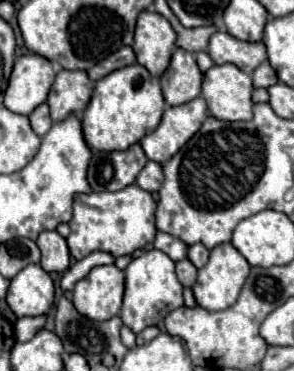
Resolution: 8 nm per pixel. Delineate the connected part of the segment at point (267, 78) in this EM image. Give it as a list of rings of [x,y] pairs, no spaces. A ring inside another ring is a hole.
[[[263,61],[255,71],[253,71],[253,87],[271,87],[273,83],[277,83],[277,75],[275,71],[271,69],[269,61]]]

